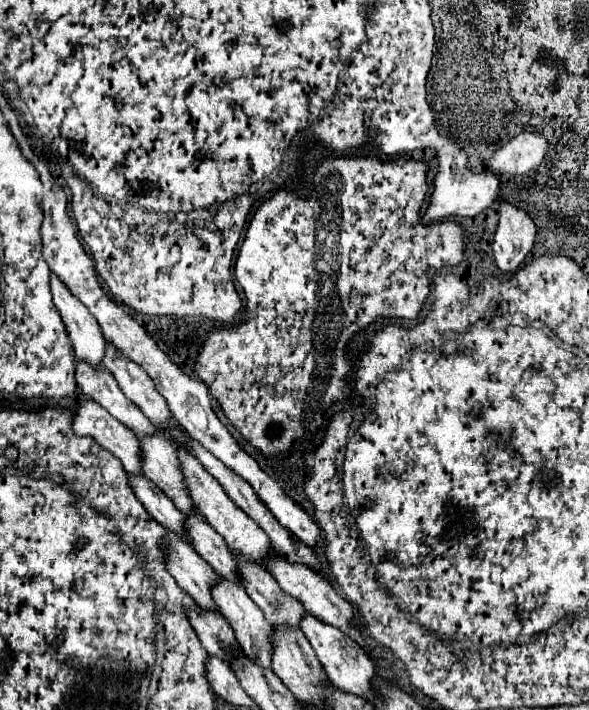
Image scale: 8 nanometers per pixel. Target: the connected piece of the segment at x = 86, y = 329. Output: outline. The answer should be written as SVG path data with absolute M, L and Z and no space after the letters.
M51 276L51 294L69 334L75 364L85 362L89 366L99 366L105 356L105 340L101 336L97 320L55 276Z

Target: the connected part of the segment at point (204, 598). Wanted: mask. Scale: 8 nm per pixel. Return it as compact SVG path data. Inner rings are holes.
M167 532L171 548L167 558L167 570L177 580L177 584L203 608L217 610L213 596L209 594L209 582L213 578L213 568L181 538L173 532Z

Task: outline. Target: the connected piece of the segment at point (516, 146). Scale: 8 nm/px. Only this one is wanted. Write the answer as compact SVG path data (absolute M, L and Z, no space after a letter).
M523 132L517 138L513 138L511 142L503 144L491 158L491 170L495 174L525 174L533 168L537 168L545 154L549 152L549 142L539 136L539 134L531 134L531 132Z

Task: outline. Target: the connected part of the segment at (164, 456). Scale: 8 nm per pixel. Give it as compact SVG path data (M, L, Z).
M145 436L141 438L141 450L145 476L155 482L183 514L197 510L193 506L193 498L189 498L185 476L181 474L181 460L177 458L175 448L169 446L163 436Z

